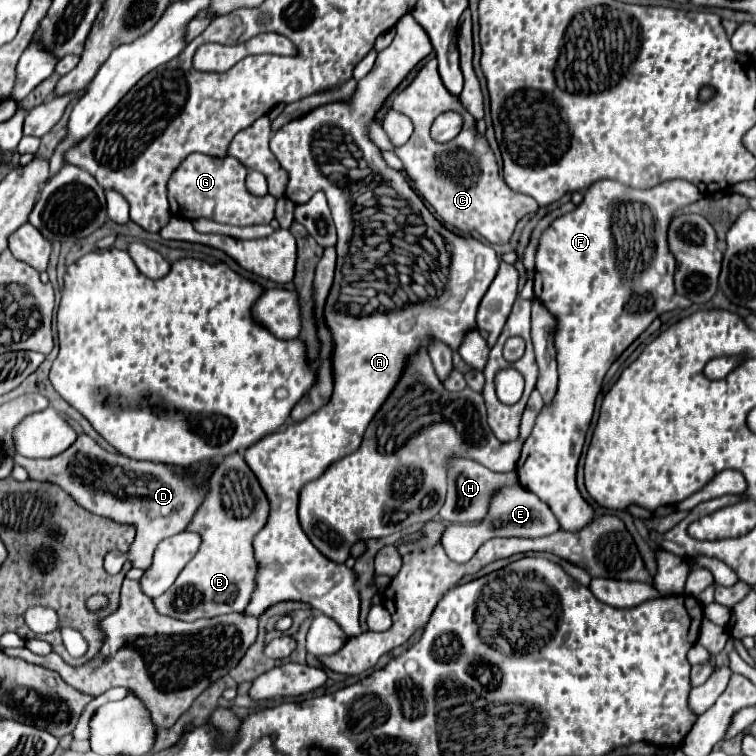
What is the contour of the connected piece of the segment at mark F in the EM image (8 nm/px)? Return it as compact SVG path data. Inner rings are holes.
M605 179L593 183L585 193L583 203L575 211L553 221L541 235L535 257L535 297L547 307L557 323L555 353L559 367L559 389L553 403L543 407L531 435L525 439L517 473L523 489L545 501L565 531L573 533L587 527L595 519L593 507L581 497L575 485L575 471L585 443L585 433L593 417L595 399L601 391L601 381L607 369L653 323L655 317L691 305L691 301L679 297L673 287L675 257L667 249L667 229L679 209L699 201L701 197L703 193L693 183L681 179L665 181L643 191Z

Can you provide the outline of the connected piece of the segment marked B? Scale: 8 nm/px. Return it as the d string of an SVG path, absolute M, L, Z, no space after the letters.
M241 453L223 459L211 479L211 493L195 513L189 529L201 535L203 543L197 555L185 565L177 581L167 593L153 599L159 613L195 621L201 617L217 617L233 611L243 611L255 591L257 561L253 539L263 529L269 517L269 501L259 481L251 473Z

